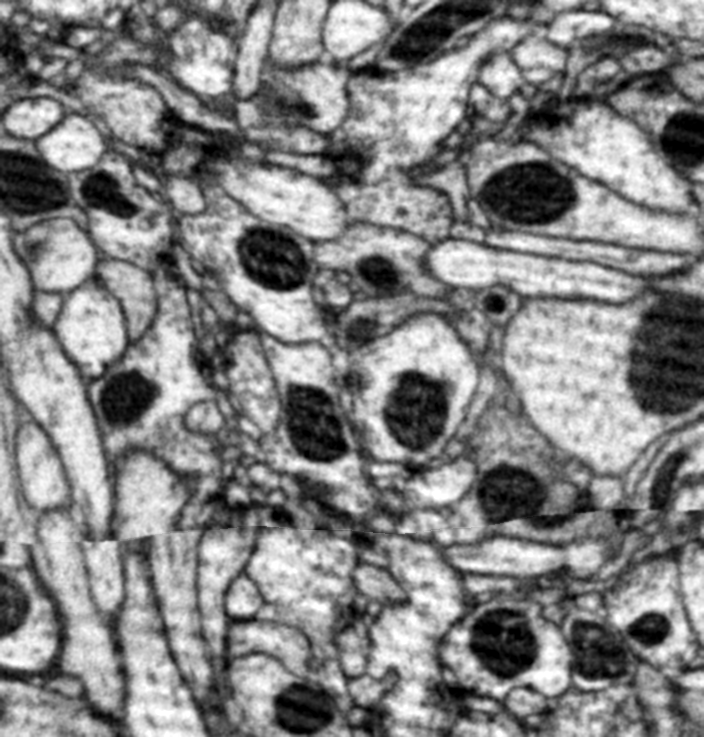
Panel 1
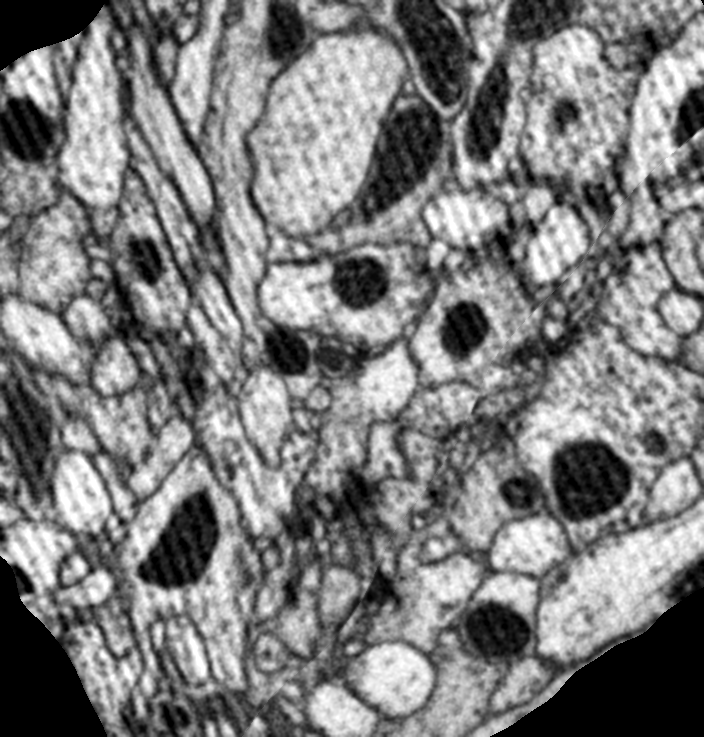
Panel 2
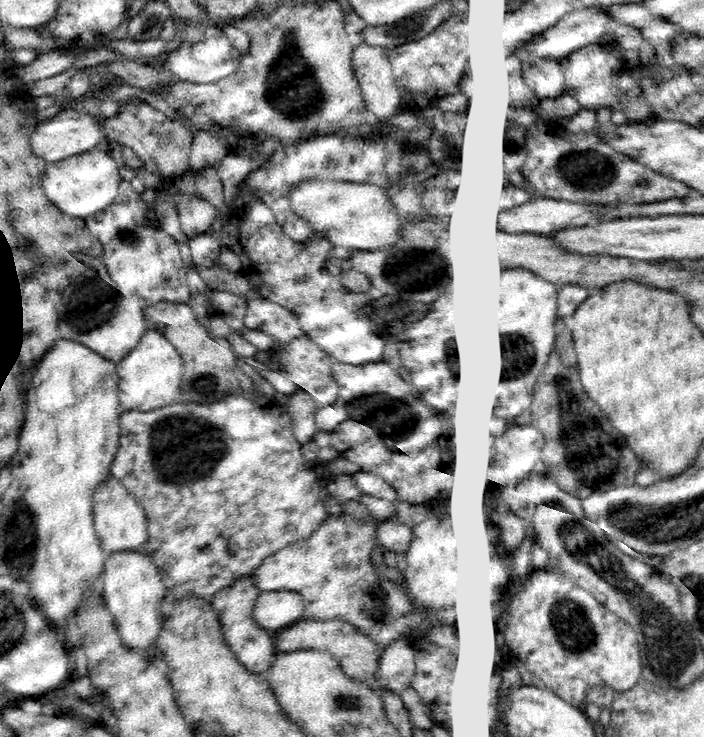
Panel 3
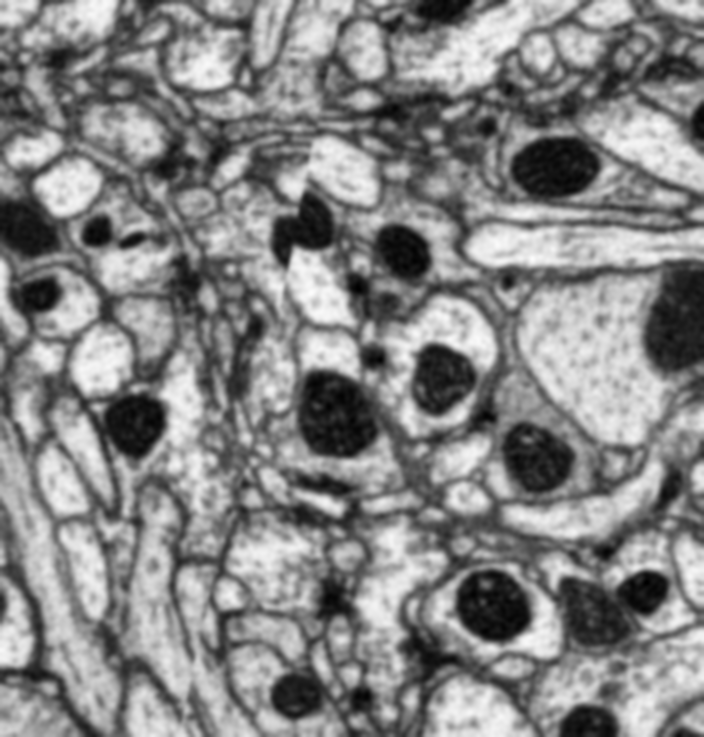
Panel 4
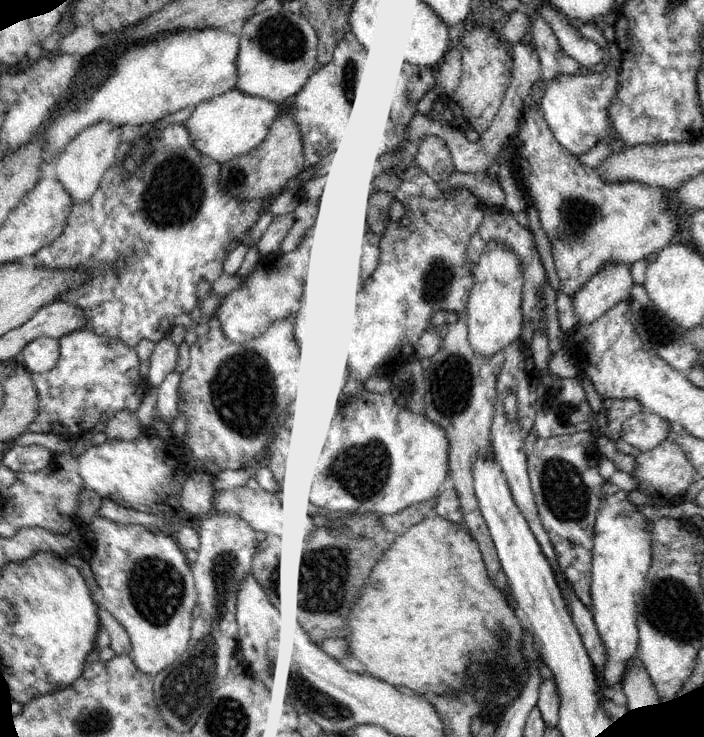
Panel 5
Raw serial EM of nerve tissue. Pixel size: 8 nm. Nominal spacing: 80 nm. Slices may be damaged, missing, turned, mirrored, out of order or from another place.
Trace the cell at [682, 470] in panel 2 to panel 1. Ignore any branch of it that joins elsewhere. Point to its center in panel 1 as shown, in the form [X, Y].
[45, 485]

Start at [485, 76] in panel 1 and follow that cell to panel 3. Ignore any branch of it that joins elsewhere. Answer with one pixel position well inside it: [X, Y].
[544, 77]

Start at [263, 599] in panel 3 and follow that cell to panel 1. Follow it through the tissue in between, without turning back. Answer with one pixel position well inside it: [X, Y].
[244, 599]

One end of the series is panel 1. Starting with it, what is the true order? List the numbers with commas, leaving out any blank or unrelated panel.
1, 4, 5, 3, 2

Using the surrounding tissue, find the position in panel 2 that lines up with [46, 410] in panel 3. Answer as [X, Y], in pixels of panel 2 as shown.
[601, 619]

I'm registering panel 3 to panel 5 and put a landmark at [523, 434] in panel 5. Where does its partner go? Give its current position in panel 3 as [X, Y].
[522, 192]

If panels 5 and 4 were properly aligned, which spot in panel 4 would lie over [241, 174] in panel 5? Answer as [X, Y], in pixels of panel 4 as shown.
[150, 366]

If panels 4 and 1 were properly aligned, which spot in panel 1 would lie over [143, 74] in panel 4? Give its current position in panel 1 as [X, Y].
[143, 62]

